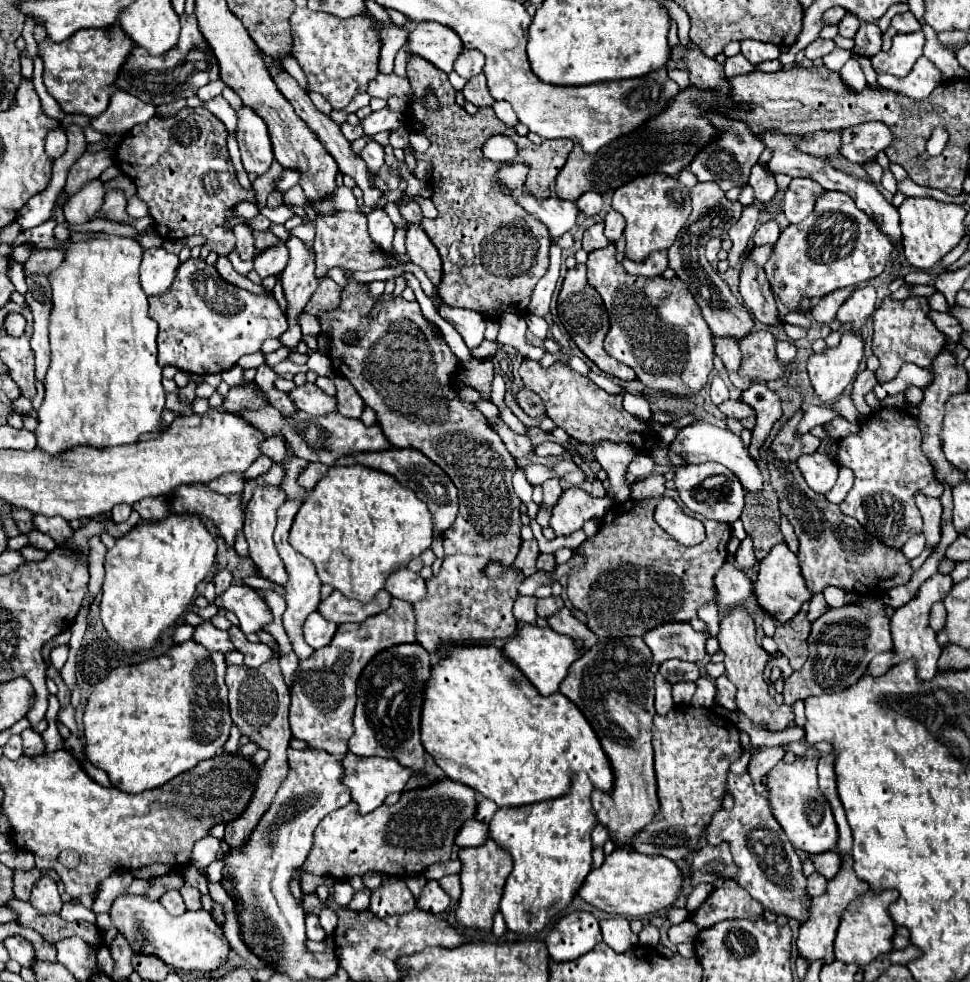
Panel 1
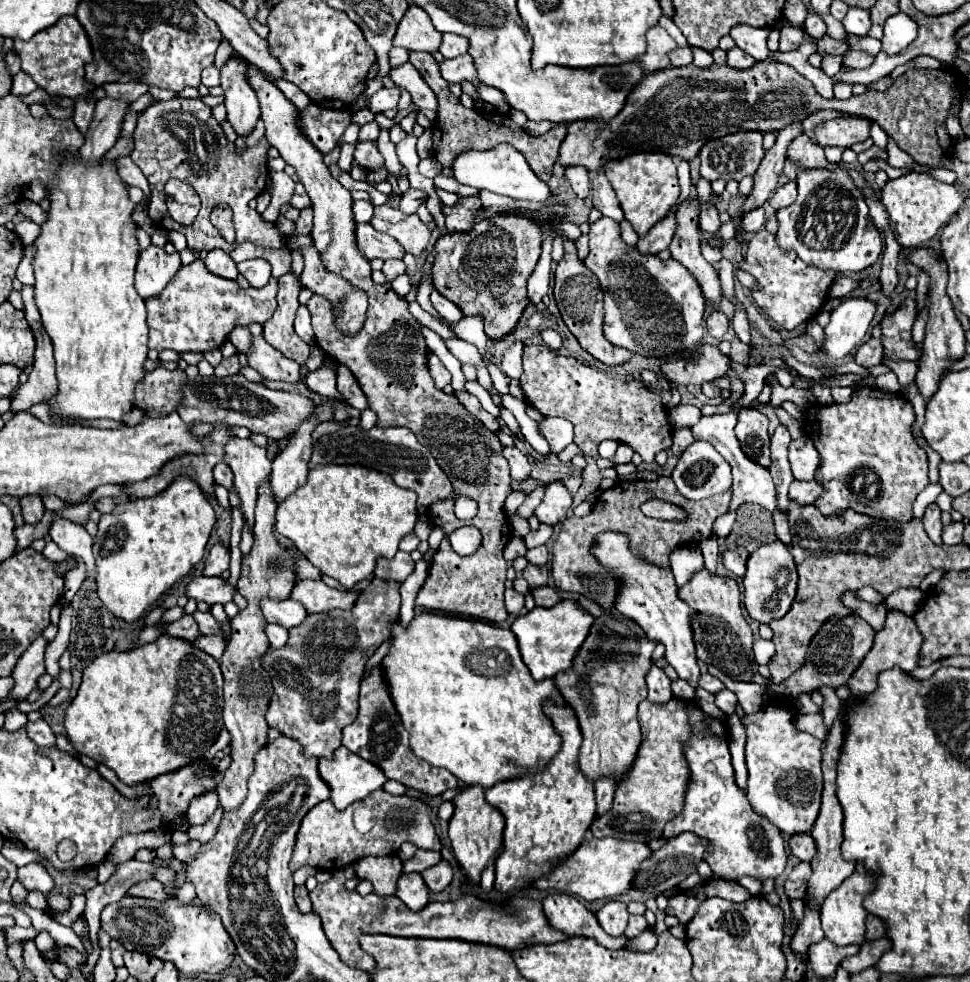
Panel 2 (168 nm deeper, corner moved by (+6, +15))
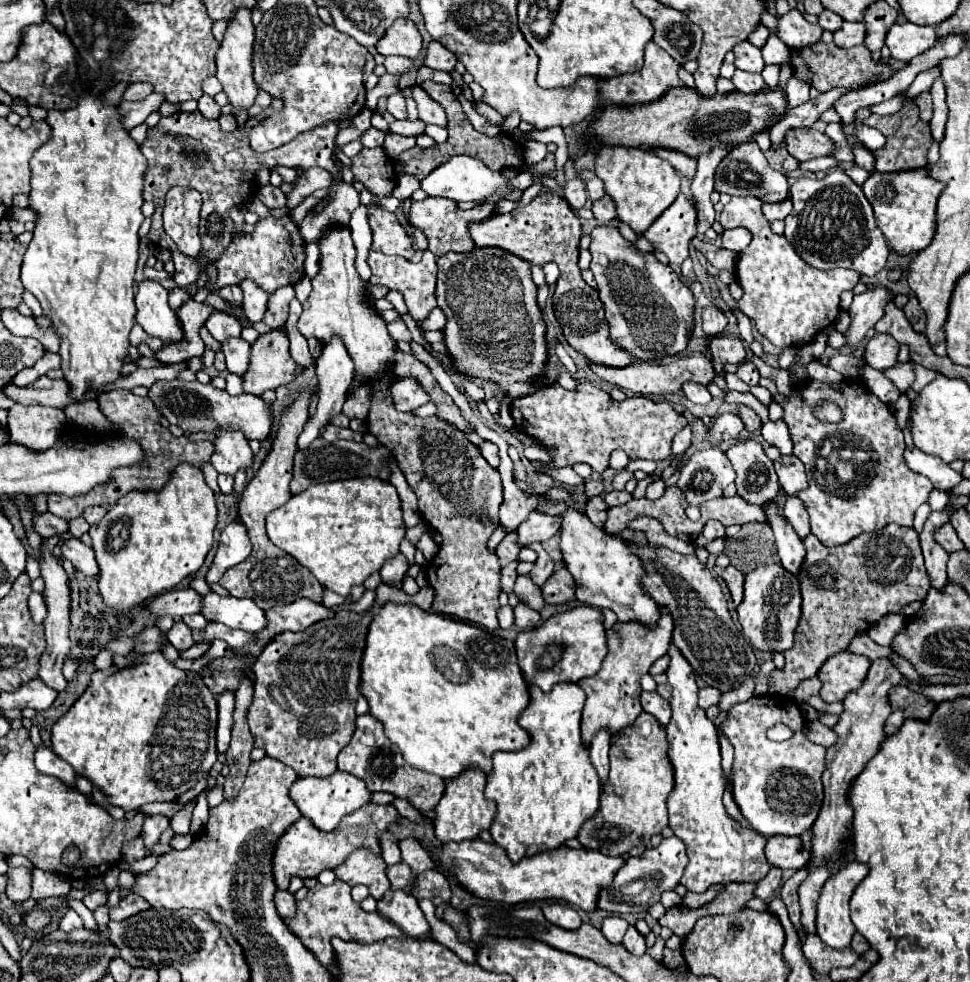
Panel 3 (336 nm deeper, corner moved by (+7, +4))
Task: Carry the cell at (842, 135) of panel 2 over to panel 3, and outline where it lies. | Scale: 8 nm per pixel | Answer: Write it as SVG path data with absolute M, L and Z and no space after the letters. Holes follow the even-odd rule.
M792 129L786 133L786 147L798 161L826 157L836 151L834 141L818 129Z

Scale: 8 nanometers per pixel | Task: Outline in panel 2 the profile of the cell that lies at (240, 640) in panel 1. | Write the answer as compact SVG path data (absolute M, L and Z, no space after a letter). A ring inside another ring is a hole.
M193 612L193 618L199 626L199 634L201 636L209 636L209 634L221 634L221 624L211 616L211 612Z

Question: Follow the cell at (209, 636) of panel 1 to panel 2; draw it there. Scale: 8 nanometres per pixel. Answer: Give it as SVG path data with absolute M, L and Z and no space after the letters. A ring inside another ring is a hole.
M185 614L177 622L169 624L167 626L167 634L169 636L175 636L175 638L183 638L183 640L195 640L199 636L197 624L195 624L195 620L193 620L191 614Z

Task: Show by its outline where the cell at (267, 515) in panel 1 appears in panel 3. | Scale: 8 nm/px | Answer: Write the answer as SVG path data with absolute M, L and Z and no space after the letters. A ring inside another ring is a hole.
M220 431L214 445L216 451L212 455L212 465L218 473L234 477L242 469L252 469L254 453L240 431Z

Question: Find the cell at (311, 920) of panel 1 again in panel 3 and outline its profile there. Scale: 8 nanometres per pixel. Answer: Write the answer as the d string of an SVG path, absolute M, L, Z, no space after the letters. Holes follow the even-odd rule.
M278 891L274 897L274 903L276 903L276 909L282 917L290 917L296 911L296 899L288 891Z

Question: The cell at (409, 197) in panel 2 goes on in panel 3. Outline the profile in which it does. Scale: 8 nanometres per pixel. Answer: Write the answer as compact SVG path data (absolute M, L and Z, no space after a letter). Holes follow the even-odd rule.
M428 197L424 201L414 201L412 203L412 207L410 207L410 223L414 227L418 227L428 237L428 243L430 243L428 249L434 255L440 257L440 255L446 255L450 251L468 253L468 251L474 249L474 241L472 241L470 233L468 233L468 223L470 221L482 221L482 219L490 217L492 211L494 211L494 203L482 203L482 205L476 205L474 209L462 211L450 199L444 199L444 197Z

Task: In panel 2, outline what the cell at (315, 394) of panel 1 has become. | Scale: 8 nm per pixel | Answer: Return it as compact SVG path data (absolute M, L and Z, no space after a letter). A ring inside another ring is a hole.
M255 336L251 340L251 346L247 350L247 362L267 380L299 382L299 364L281 356L263 340L263 336Z

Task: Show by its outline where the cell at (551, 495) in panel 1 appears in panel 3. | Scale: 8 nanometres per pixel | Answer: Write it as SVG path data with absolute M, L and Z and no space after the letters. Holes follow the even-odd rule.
M510 531L510 533L504 537L504 541L498 545L498 549L496 549L502 567L506 567L508 563L512 563L512 561L518 559L520 547L518 547L518 537L516 537L516 533L518 533L518 531Z

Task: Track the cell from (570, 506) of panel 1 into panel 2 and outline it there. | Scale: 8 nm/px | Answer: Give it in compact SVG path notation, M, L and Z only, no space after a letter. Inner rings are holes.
M551 482L545 488L543 502L535 508L535 516L541 524L555 526L565 520L571 504L573 504L573 496L569 494L569 490L559 482Z

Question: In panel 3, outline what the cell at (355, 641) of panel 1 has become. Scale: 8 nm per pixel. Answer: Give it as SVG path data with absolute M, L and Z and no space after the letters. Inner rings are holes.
M380 583L376 589L376 599L372 607L364 613L338 611L332 619L324 619L314 623L310 629L300 633L282 633L276 635L270 645L262 649L258 659L252 659L254 673L254 703L248 711L248 725L256 739L256 747L264 749L268 757L280 759L288 767L296 771L298 777L328 777L336 771L336 757L344 745L350 743L352 733L356 729L356 699L360 695L360 665L366 647L368 627L374 615L384 607L384 603L409 603L423 610L431 608L434 600L434 590L429 585L424 586L415 595L408 595L402 587Z

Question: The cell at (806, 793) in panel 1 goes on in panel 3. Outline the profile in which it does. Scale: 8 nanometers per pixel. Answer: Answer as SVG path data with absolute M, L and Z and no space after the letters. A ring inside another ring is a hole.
M762 695L762 697L752 697L744 703L738 703L728 711L728 719L722 723L724 735L734 745L734 765L732 765L734 799L736 799L740 811L744 813L744 817L748 819L750 827L764 837L802 835L804 831L808 831L812 827L812 823L816 821L818 811L822 807L820 775L824 771L826 749L822 745L808 741L802 735L802 727L804 727L804 717L802 717L802 711L798 709L798 705L794 701L790 701L788 697L780 697L780 695ZM776 723L784 723L786 727L790 727L794 731L794 737L788 741L782 741L782 743L770 741L766 737L766 731L768 731L768 727L774 727Z

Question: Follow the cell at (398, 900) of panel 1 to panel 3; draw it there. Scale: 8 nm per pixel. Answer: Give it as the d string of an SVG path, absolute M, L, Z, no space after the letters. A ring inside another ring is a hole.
M360 855L350 859L348 863L342 863L334 869L336 877L354 885L366 885L370 889L370 895L378 901L382 895L390 889L390 881L386 879L386 863L382 857L374 855Z

